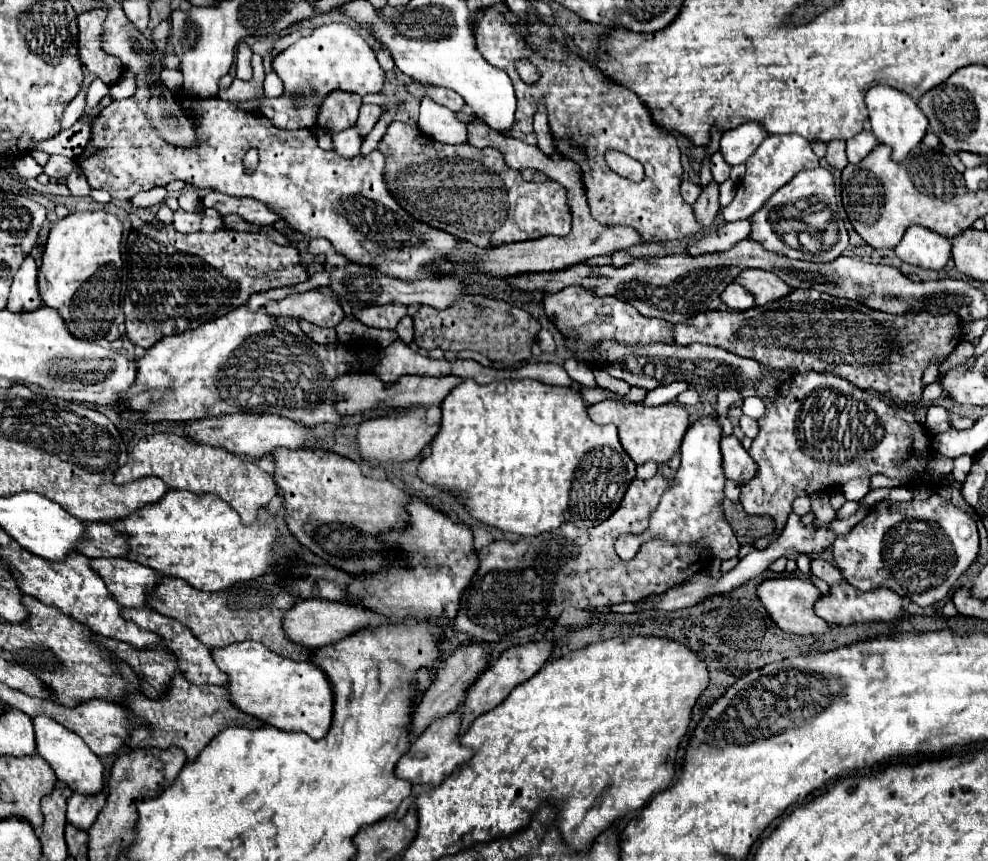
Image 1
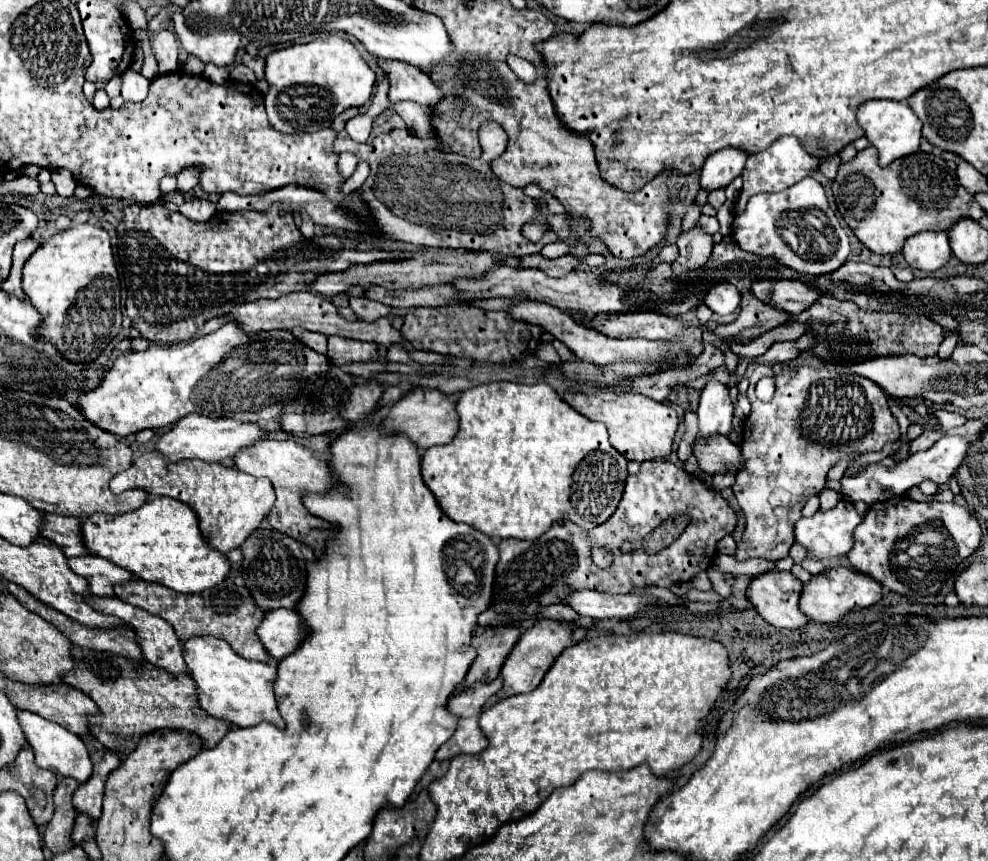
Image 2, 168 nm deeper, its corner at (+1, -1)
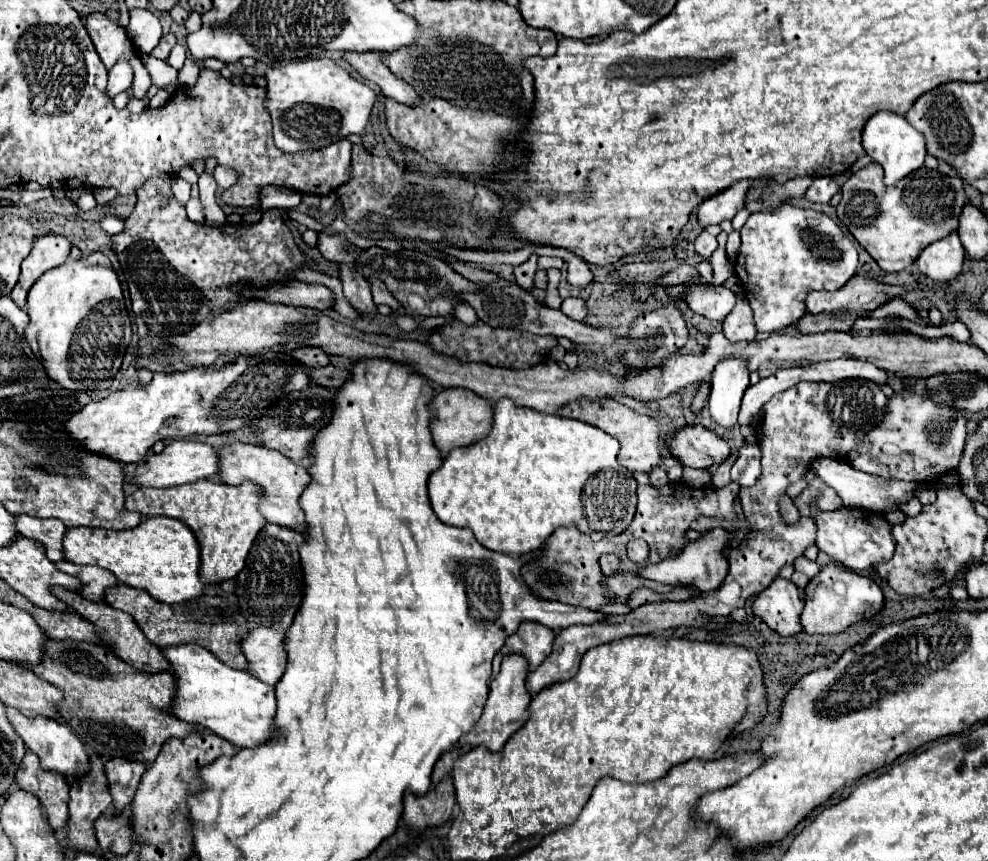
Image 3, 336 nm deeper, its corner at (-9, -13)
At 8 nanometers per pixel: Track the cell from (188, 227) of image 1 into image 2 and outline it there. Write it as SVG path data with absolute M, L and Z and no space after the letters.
M195 198L195 200L189 200L189 202L181 204L179 206L179 212L185 218L193 220L193 222L205 222L205 220L209 220L215 214L215 204L213 202L207 202L207 200Z

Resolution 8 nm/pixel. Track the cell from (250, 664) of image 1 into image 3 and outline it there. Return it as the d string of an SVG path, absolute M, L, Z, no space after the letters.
M195 644L161 648L161 652L171 660L171 670L177 682L175 700L171 700L171 706L167 708L171 716L207 728L239 748L259 746L277 734L273 730L273 716L277 710L273 686L257 680L245 670L225 666L209 650Z

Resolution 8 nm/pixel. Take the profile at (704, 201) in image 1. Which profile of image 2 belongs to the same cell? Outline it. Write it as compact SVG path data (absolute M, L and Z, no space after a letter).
M695 226L687 232L681 232L681 236L677 238L677 246L679 258L673 264L673 272L679 274L685 270L699 268L709 260L709 254L713 250L713 238L711 234L703 232L701 226Z

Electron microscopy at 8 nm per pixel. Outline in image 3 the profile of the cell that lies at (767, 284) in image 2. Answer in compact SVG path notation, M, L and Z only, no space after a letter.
M781 204L781 208L777 212L757 212L757 214L751 214L747 224L741 228L741 250L739 250L739 256L737 256L737 262L735 262L735 276L741 280L743 288L745 288L745 294L747 294L747 300L753 308L753 314L755 314L755 324L757 324L757 330L759 332L785 332L789 326L793 326L805 312L797 312L797 304L805 300L805 294L811 292L811 290L839 290L841 286L845 286L849 282L849 278L855 274L855 268L857 268L857 250L855 246L851 244L849 238L843 236L841 228L831 220L827 218L825 214L817 214L813 210L801 210L801 208L793 208L791 204Z

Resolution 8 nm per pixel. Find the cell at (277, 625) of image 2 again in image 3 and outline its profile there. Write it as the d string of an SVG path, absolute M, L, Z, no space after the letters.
M257 626L243 636L243 654L247 656L247 670L265 684L277 684L285 672L285 630Z

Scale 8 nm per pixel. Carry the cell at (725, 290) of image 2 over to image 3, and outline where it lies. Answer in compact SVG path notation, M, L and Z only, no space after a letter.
M703 280L697 284L679 284L679 286L667 286L667 296L673 300L683 300L695 314L701 314L709 320L723 322L725 316L735 306L735 294L727 290L725 286L711 286Z

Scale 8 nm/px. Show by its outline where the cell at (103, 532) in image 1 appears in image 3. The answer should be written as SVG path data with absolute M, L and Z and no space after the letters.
M19 514L19 516L15 516L15 530L21 536L41 542L45 546L45 554L51 562L65 560L61 540L63 540L63 534L67 528L61 524L61 520L41 520L41 518L31 518L27 514Z

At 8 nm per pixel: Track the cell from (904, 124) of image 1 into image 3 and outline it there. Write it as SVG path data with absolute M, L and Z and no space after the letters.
M877 112L873 114L865 128L863 128L863 148L867 152L867 156L871 156L873 162L879 162L881 168L885 170L885 184L895 184L901 178L905 178L907 174L911 174L913 170L923 166L923 160L927 156L925 150L925 138L921 132L917 132L903 116L893 114L893 112Z

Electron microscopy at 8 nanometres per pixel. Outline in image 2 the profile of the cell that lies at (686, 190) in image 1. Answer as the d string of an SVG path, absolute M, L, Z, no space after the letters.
M691 202L691 204L687 206L685 216L683 216L683 228L689 230L691 226L695 226L697 220L699 220L699 216L701 216L701 206L699 206L697 202Z

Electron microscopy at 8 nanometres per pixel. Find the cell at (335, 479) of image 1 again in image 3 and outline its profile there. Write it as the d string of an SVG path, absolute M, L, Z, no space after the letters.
M229 442L219 448L219 472L217 474L219 474L221 482L225 482L229 486L239 486L243 480L253 482L255 486L261 486L259 512L265 516L265 520L271 524L295 528L303 534L307 532L305 514L299 508L299 496L301 496L303 488L311 482L311 476L301 464L285 458L277 450L269 450L269 448L263 448L257 444Z

